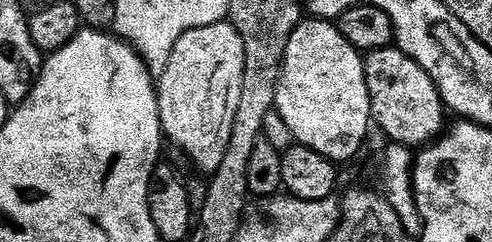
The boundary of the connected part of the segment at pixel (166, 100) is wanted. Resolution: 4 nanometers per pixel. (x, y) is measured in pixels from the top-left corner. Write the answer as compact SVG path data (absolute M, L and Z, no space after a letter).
M226 20L219 24L207 24L207 28L195 28L179 36L179 44L167 60L167 68L156 83L157 103L161 117L161 129L181 150L189 153L189 158L201 170L212 172L219 168L227 144L231 144L231 128L235 124L235 112L239 112L239 100L243 96L243 76L245 75L245 45L243 36Z

